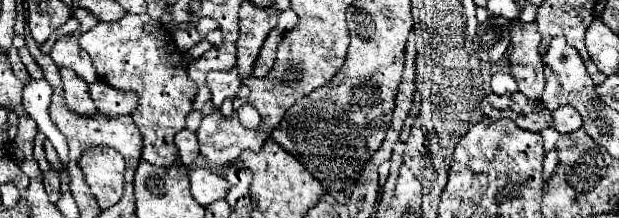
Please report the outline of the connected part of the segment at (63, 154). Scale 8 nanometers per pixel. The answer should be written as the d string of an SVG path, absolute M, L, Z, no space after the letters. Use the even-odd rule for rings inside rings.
M29 79L25 83L25 89L23 89L23 109L27 111L27 115L31 119L35 119L35 123L41 129L41 133L45 133L45 137L57 149L59 157L63 161L67 161L67 153L69 153L67 141L59 133L59 129L53 125L53 121L49 119L49 113L47 113L49 101L51 101L51 85L45 79Z

